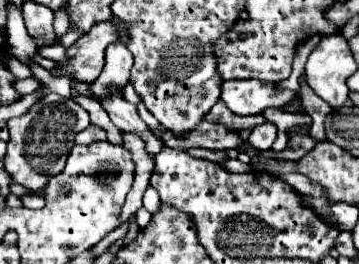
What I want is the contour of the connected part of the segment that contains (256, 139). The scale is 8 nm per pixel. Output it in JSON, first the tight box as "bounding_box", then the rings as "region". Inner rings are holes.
{"bounding_box":[249,123,277,149],"region":[[[263,123],[261,127],[255,127],[255,131],[251,131],[249,143],[255,149],[271,149],[271,145],[275,141],[275,135],[277,135],[275,125],[273,123]]]}

